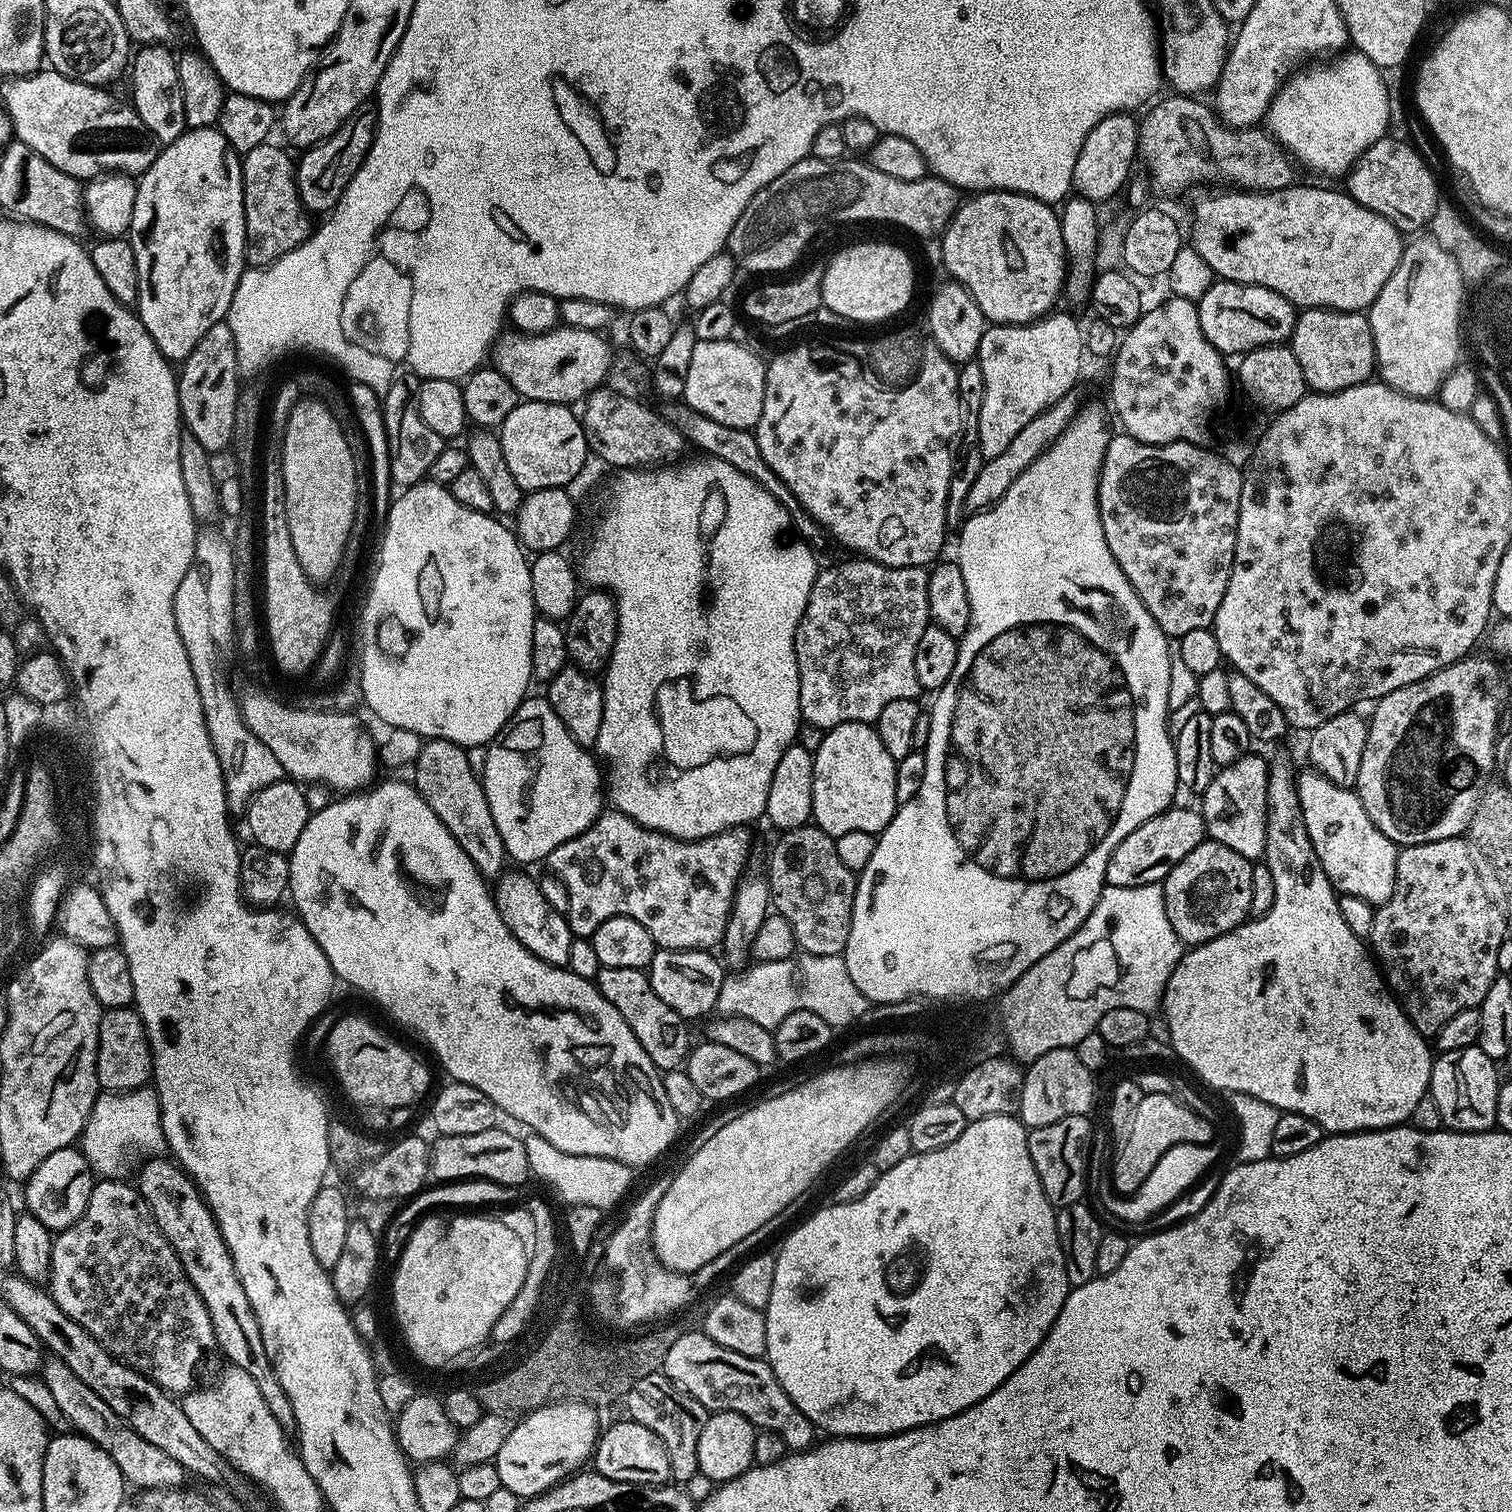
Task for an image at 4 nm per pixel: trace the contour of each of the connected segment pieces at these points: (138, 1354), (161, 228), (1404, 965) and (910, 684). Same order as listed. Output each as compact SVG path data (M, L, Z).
M100 1178L93 1183L90 1202L86 1202L86 1210L68 1228L59 1229L55 1233L52 1241L52 1257L48 1266L46 1277L47 1291L52 1293L54 1302L67 1314L78 1326L85 1328L93 1338L101 1344L105 1350L116 1360L120 1360L128 1368L133 1368L135 1372L141 1372L147 1380L152 1380L159 1388L163 1388L169 1394L187 1394L197 1387L196 1379L204 1376L208 1372L208 1367L212 1364L212 1355L217 1355L216 1335L214 1326L210 1322L210 1314L194 1286L186 1278L182 1270L180 1260L176 1256L176 1251L170 1246L170 1242L162 1234L150 1206L140 1196L139 1187L123 1184L120 1178Z
M219 127L188 128L177 140L163 145L156 153L156 160L139 177L134 198L133 218L130 229L130 239L134 258L138 266L139 294L137 296L136 313L146 326L147 332L154 338L155 345L170 362L180 364L193 352L194 346L201 341L210 327L221 323L228 314L230 302L233 301L234 290L241 280L241 275L246 271L246 237L244 234L244 187L240 173L242 160L238 153L226 142Z
M1460 836L1401 847L1396 853L1394 890L1374 914L1371 951L1409 1022L1425 1038L1435 1037L1436 1032L1461 1010L1479 1008L1482 998L1486 998L1486 990L1490 990L1496 981L1498 950L1509 935L1510 925L1505 920L1505 910L1492 901L1472 854L1473 845Z
M854 558L837 568L817 571L806 610L796 627L794 650L800 675L800 714L822 729L846 722L872 724L883 708L898 698L917 699L922 689L914 670L918 638L930 623L928 572L924 568L891 568L867 558Z

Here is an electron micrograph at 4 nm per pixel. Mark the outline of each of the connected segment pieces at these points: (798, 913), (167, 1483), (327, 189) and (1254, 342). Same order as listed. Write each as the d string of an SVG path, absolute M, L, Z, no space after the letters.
M815 823L781 831L779 836L766 869L771 907L790 922L797 945L807 955L841 955L850 938L857 877L842 866L835 839Z
M55 1358L47 1359L42 1366L42 1381L46 1390L54 1394L54 1402L58 1402L58 1410L64 1414L65 1421L69 1425L73 1424L76 1427L73 1429L79 1435L85 1436L87 1440L93 1440L102 1450L106 1450L106 1454L114 1458L125 1481L132 1483L133 1480L144 1488L153 1484L151 1488L156 1490L176 1490L183 1485L180 1484L186 1479L183 1466L174 1462L170 1454L158 1450L158 1446L143 1440L128 1421L114 1414L114 1410L110 1410L110 1406L106 1406L106 1402L102 1402L102 1398L98 1398L98 1394L94 1394L94 1390L90 1390L86 1382L82 1382L82 1378L78 1378L70 1370L70 1366L66 1366L66 1362Z
M361 106L340 123L340 129L333 136L326 137L303 153L295 165L296 190L309 213L331 213L342 198L352 175L360 169L360 163L368 156L372 137L376 135L376 114L371 107Z
M1217 279L1198 301L1202 334L1225 357L1239 357L1255 348L1283 345L1291 337L1297 309L1282 294L1266 290L1257 284L1239 284L1233 280Z

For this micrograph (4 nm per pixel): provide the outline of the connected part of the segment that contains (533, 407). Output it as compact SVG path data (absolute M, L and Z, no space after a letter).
M524 400L506 414L506 422L498 429L502 454L506 454L506 466L525 493L566 488L572 478L585 471L584 463L590 457L588 439L581 417L572 411L567 404Z

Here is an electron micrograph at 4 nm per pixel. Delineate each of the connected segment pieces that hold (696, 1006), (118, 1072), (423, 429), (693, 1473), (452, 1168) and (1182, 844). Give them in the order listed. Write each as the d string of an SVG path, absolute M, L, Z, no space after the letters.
M665 948L657 950L650 967L647 969L650 982L654 986L654 994L683 1016L685 1021L693 1022L699 1016L704 1016L715 1009L718 1002L718 994L724 985L726 969L712 957L708 950L694 948Z
M135 1007L110 1008L101 1015L98 1030L98 1050L96 1051L96 1083L105 1092L135 1092L152 1080L152 1047L148 1045L148 1035L140 1014Z
M404 374L401 380L400 377L393 379L388 391L382 396L384 428L388 435L389 474L391 483L400 490L421 483L428 476L430 466L434 466L434 458L438 458L446 446L445 437L434 434L434 430L422 422L416 397L420 381L421 377L415 374Z
M651 1372L646 1378L638 1378L634 1386L630 1386L626 1397L627 1415L646 1430L654 1430L666 1448L666 1458L669 1459L670 1477L677 1485L688 1486L692 1479L697 1479L698 1438L702 1438L702 1430L710 1415L708 1409L702 1406L693 1396L687 1396L677 1384L673 1384L667 1376L660 1372Z
M500 1126L465 1136L437 1135L430 1144L430 1176L436 1182L465 1181L469 1178L521 1186L530 1180L528 1159L519 1135L511 1136Z
M1169 807L1162 810L1154 818L1150 818L1138 830L1126 834L1122 842L1107 856L1108 865L1104 879L1110 887L1138 887L1143 884L1155 884L1163 881L1194 846L1198 846L1206 838L1204 817L1192 808Z

